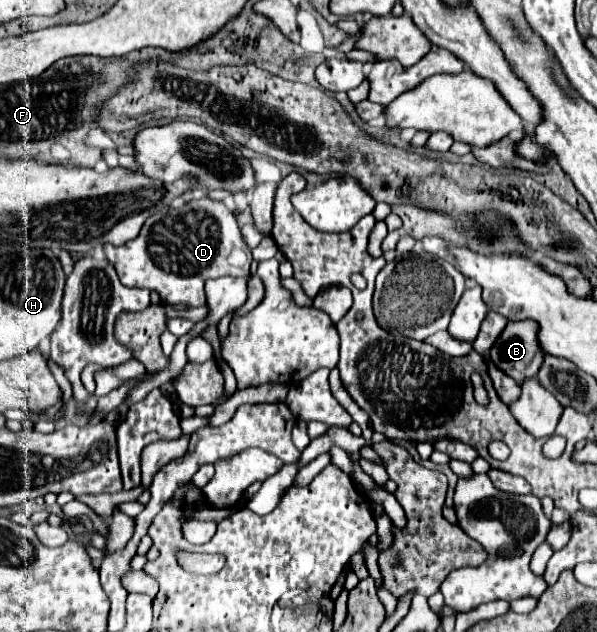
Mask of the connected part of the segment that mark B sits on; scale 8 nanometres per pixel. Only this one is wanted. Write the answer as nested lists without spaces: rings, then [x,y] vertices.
[[[510,321],[490,349],[492,363],[516,383],[536,377],[544,351],[538,343],[538,323]]]

